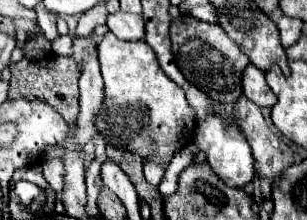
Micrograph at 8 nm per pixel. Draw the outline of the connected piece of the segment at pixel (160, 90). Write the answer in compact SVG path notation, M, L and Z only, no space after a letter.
M107 32L99 44L99 62L105 80L105 102L97 116L99 132L113 146L137 152L141 158L149 154L149 146L155 142L161 162L169 164L173 154L193 140L195 130L195 112L187 104L183 90L165 76L145 40L125 42Z

